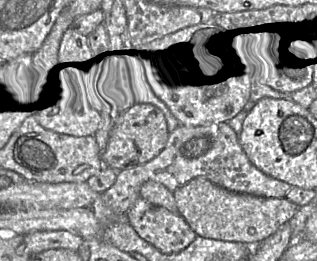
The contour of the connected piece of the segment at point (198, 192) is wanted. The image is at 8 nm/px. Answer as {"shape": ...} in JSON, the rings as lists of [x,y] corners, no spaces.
{"shape":[[[196,177],[173,191],[177,213],[197,236],[247,244],[260,244],[281,225],[288,222],[298,209],[286,198],[262,198],[231,192],[208,179]]]}

